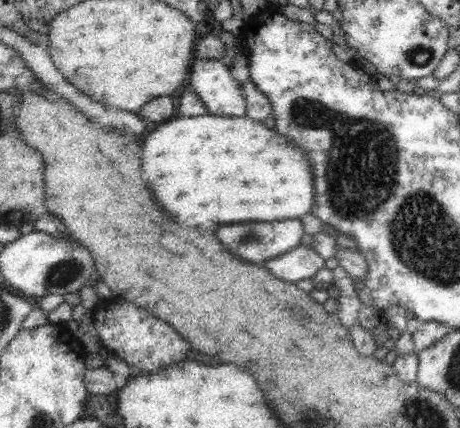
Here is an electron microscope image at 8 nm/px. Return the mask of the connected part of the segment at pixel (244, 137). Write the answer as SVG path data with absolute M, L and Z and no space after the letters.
M209 113L199 117L179 117L150 128L141 145L143 175L155 193L157 205L177 223L191 227L203 223L243 223L243 221L283 221L300 219L310 213L315 202L311 163L306 153L281 137L263 121Z

